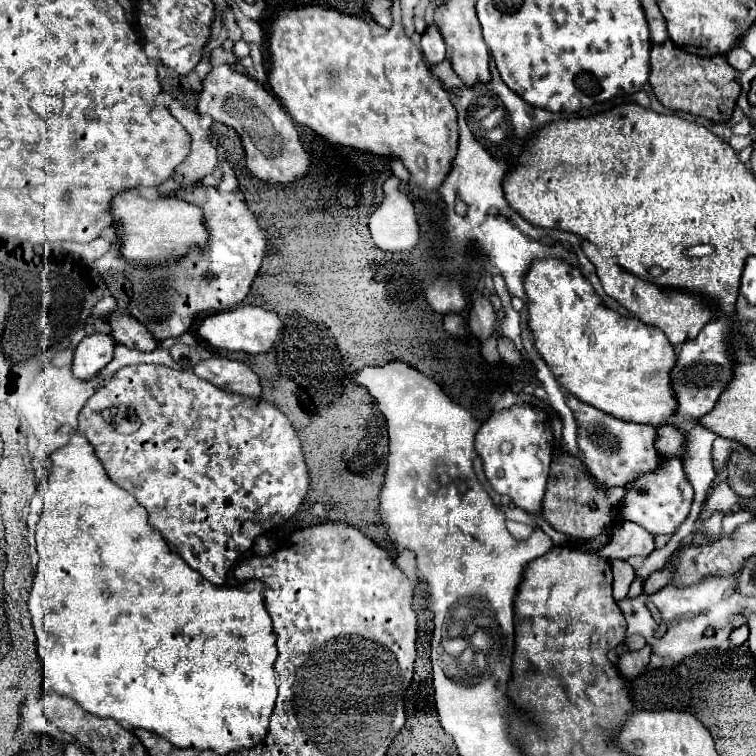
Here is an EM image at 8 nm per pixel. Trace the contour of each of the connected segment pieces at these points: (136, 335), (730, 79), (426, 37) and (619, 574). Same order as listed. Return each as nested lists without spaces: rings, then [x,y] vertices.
[[[110,312],[110,314],[106,314],[106,320],[112,328],[112,338],[116,342],[120,342],[128,348],[144,350],[144,352],[150,352],[152,348],[156,348],[156,340],[148,332],[148,328],[144,324],[136,322],[130,314]]]
[[[666,40],[662,44],[654,44],[650,64],[652,76],[648,82],[656,98],[666,108],[690,112],[694,116],[704,116],[712,122],[726,122],[732,116],[736,98],[740,94],[740,84],[736,82],[736,70],[726,62],[726,56],[688,56],[686,52],[680,52],[680,48],[672,44],[672,40]]]
[[[428,26],[422,34],[422,52],[430,64],[438,64],[446,58],[446,46],[436,26]]]
[[[612,560],[610,562],[612,574],[614,574],[614,584],[612,584],[612,596],[616,602],[624,600],[628,594],[628,588],[634,580],[634,568],[626,560]]]

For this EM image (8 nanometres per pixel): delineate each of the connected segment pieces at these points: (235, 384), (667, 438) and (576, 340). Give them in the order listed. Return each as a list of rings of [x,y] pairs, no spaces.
[[[212,356],[212,358],[200,360],[192,370],[198,378],[208,380],[210,384],[222,390],[242,394],[242,396],[252,396],[252,398],[260,396],[260,390],[262,390],[260,380],[244,362]]]
[[[674,426],[656,428],[654,448],[660,456],[682,456],[682,442],[684,436]]]
[[[558,258],[534,260],[524,276],[524,292],[528,298],[528,328],[532,332],[534,348],[550,366],[562,390],[610,416],[624,418],[628,422],[658,426],[672,414],[676,400],[672,400],[668,376],[676,360],[676,352],[664,332],[642,324],[638,318],[624,318],[618,312],[608,310],[580,268]]]

